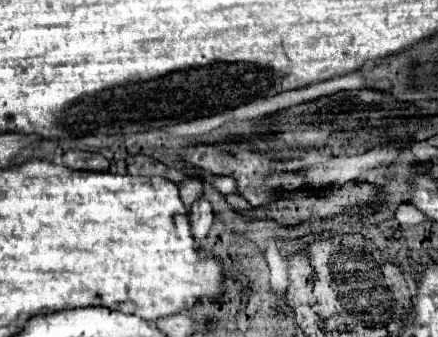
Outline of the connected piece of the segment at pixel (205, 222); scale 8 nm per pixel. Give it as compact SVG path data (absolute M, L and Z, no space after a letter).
M206 198L196 200L196 204L190 210L190 226L192 226L192 236L194 236L196 248L200 248L200 240L204 240L208 236L212 220L214 220L214 214L212 214L210 202Z

